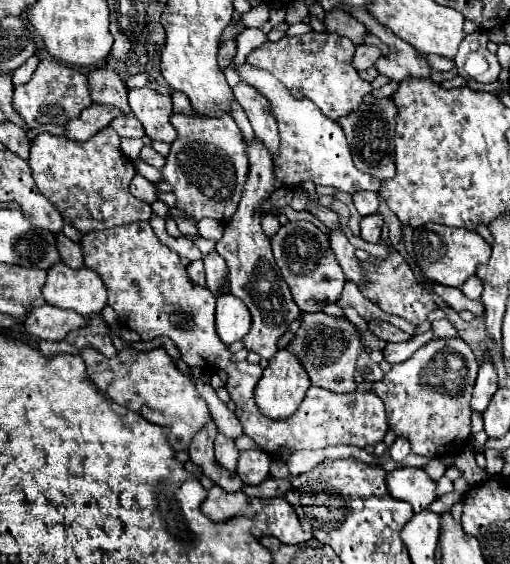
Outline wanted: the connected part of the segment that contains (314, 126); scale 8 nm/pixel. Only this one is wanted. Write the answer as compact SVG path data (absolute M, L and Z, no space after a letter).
M247 62L235 66L235 70L243 82L257 88L269 100L271 112L279 126L279 156L273 158L275 188L299 188L307 180L311 180L315 186L333 186L349 194L357 190L379 190L379 180L355 168L343 130L335 120L329 120L311 100L293 98L291 92L267 70L259 70Z

